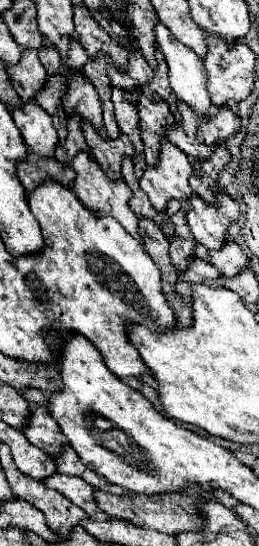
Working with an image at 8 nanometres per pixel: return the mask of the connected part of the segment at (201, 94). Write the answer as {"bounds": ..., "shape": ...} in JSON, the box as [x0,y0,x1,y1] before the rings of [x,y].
{"bounds":[153,20,211,116],"shape":[[[155,20],[153,32],[169,66],[169,82],[173,92],[201,116],[207,114],[211,108],[211,100],[205,86],[207,78],[203,70],[203,60],[191,48],[179,44],[179,40],[171,36],[171,30],[167,30],[161,20]]]}

